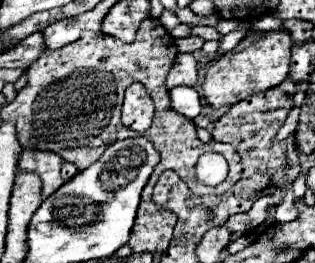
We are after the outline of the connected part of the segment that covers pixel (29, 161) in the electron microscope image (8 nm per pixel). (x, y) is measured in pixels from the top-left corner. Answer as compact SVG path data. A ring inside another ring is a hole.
M24 151L20 157L20 169L32 171L42 179L42 199L48 199L64 183L60 177L60 167L62 159L50 151Z

